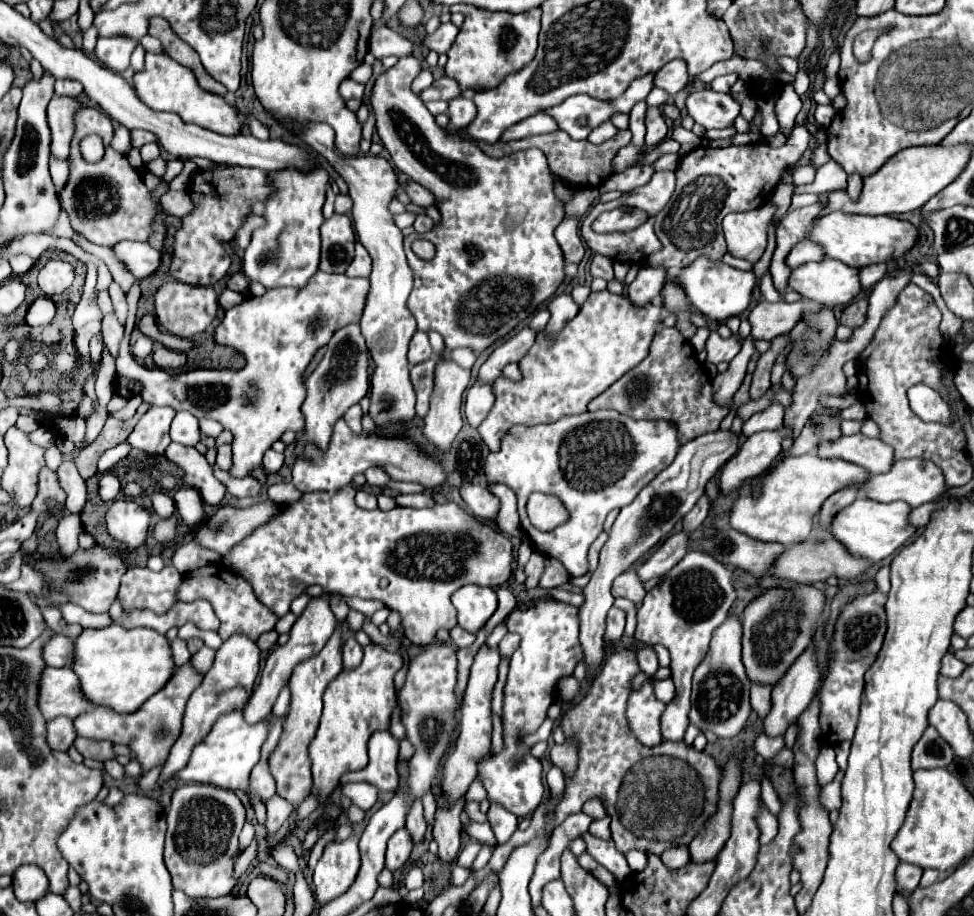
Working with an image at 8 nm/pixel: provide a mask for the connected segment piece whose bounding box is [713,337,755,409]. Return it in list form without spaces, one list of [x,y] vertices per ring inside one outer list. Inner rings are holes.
[[[747,337],[743,341],[743,347],[741,351],[737,353],[737,357],[729,363],[729,369],[725,373],[719,373],[715,379],[713,379],[713,399],[715,403],[719,405],[725,405],[725,407],[731,407],[733,409],[733,395],[735,391],[739,389],[743,377],[745,377],[745,371],[747,371],[747,363],[749,363],[749,357],[755,353],[755,345],[753,345],[753,337]]]

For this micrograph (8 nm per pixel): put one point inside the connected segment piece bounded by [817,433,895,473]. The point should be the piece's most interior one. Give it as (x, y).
(873, 454)

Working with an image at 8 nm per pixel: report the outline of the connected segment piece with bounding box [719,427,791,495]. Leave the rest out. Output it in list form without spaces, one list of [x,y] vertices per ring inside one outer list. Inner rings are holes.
[[[787,427],[781,431],[759,431],[749,435],[745,445],[741,445],[741,449],[721,469],[721,493],[731,495],[751,477],[763,473],[781,453],[781,441],[785,437],[791,437],[791,431]]]

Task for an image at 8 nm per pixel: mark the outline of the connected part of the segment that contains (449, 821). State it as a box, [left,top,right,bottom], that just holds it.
[433,797,465,865]

